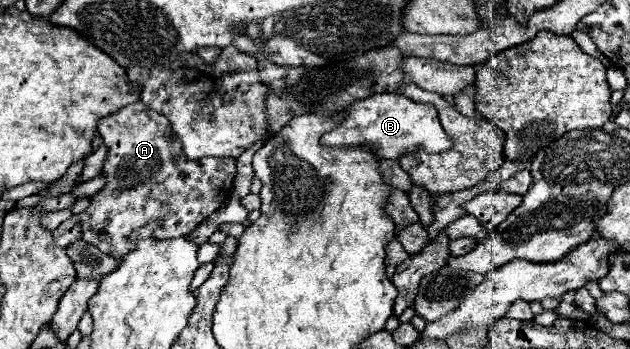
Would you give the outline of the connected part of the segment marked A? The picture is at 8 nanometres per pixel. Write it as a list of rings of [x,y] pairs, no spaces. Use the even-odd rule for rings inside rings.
[[[141,101],[101,119],[99,135],[109,149],[101,171],[107,183],[91,197],[89,207],[81,215],[71,215],[71,219],[55,229],[57,245],[67,247],[83,239],[103,253],[123,257],[137,247],[131,233],[149,221],[161,221],[155,233],[159,241],[165,237],[183,237],[215,213],[229,199],[227,195],[231,195],[231,183],[237,173],[235,159],[203,157],[189,161],[181,153],[181,145],[173,141],[173,133],[169,133],[169,119],[147,109]]]

